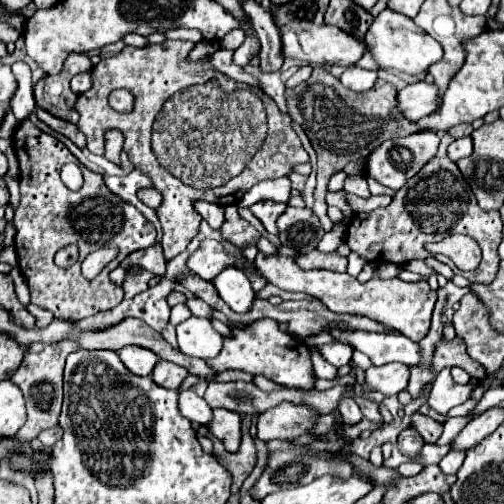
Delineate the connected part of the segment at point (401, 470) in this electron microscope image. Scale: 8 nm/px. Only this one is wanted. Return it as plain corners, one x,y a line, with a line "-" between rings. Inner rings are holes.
407,462
407,464
401,464
401,466
395,468
395,470
397,470
399,476
403,476
403,478
407,476
407,478
409,478
409,476
417,476
417,474
423,470
423,466
421,466
419,462

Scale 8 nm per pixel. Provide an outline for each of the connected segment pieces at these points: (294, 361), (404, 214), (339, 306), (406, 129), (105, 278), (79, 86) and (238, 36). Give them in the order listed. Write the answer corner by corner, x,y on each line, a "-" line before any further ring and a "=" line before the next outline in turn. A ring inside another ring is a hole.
263,318
253,324
249,324
245,330
231,330
231,338
225,338
225,346
217,358
211,358
207,364
215,372
225,372
225,370
241,370
255,375
263,375
275,384
287,386
287,388
301,388
310,390
315,387
315,372
313,364
309,358
307,346
293,338
287,332
281,332
275,320
=
431,158
417,176
413,176
393,198
387,208
373,210
369,214
353,216
351,226
347,228
347,246
363,256
369,262
395,262
407,264
415,258
425,260
431,256
423,246
427,242
441,242
449,234
467,234
471,236
481,252
483,260
473,272
461,272
447,256
437,256
439,262
447,264
455,274
465,276
477,284
489,284
499,270
497,246
501,242
501,216
497,210
481,210
471,186
459,172
457,164
449,158
=
257,254
255,258
257,270
267,278
267,282
279,286
281,290
291,292
305,292
313,298
321,300
331,312
335,314
361,314
367,316
379,324
383,324
389,330
395,330
415,342
423,340
431,326
431,312
437,302
437,292
429,288
425,280
419,282
403,282
399,278
377,278
373,276
369,282
361,284
357,278
349,274
337,274
331,270
301,270
293,258
273,254
=
317,66
311,78
295,88
285,92
289,116
305,130
307,138
311,140
313,150
317,152
317,202
315,212
329,232
333,222
327,216
327,182
333,172
343,170
349,162
367,158
381,142
397,136
409,136
427,128
419,128
415,122
409,122
397,108
397,88
389,82
377,80
373,90
369,92
353,92
341,84
329,70
=
23,120
15,134
13,146
19,160
19,184
21,184
21,204
15,212
15,250
17,266
25,276
31,290
31,302
53,312
55,318
79,322
97,312
109,310
123,300
123,288
109,280
109,272
115,270
125,256
135,250
143,250
155,244
155,226
131,204
115,196
103,182
101,174
91,172
83,166
85,184
81,190
71,192
59,178
63,164
79,160
53,136
39,132
31,120
-
99,198
99,200
97,200
-
67,244
79,246
79,260
75,266
59,268
53,258
55,252
-
103,246
119,248
119,256
105,266
105,270
91,282
81,274
81,262
93,250
=
85,72
85,74
77,74
73,80
71,80
71,90
75,94
83,94
91,88
91,72
=
231,30
223,40
221,40
221,46
223,48
229,48
229,50
237,50
245,40
245,32
243,30

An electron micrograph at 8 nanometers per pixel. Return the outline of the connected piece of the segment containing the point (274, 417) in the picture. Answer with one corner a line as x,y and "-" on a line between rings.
283,402
277,406
277,410
267,410
259,416
257,438
269,442
275,438
285,440
307,434
315,418
319,418
319,414
313,414
313,410
305,410
305,406
289,406
289,402

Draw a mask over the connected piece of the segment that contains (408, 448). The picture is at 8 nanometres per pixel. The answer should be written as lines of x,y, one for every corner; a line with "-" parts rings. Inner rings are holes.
413,426
405,428
401,434
399,434
399,450
407,456
417,456
421,446
423,446
423,438
419,436
417,430
413,430

